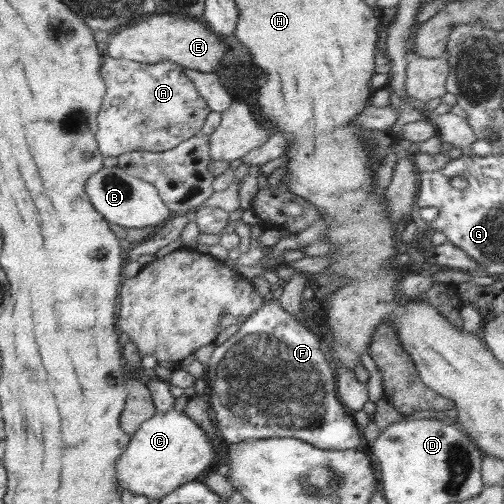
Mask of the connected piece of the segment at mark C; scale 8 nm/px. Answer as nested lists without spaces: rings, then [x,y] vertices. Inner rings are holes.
[[[174,408],[164,414],[156,412],[140,424],[116,462],[115,484],[120,494],[126,490],[130,494],[160,501],[166,494],[197,480],[213,458],[212,442],[194,420]]]

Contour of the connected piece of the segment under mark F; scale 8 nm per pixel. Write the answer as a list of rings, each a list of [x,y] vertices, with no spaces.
[[[278,300],[264,301],[224,344],[212,353],[204,369],[207,382],[206,399],[214,410],[216,426],[226,443],[270,437],[297,438],[315,447],[330,450],[356,449],[362,441],[353,415],[346,413],[337,395],[335,366],[328,359],[323,343],[307,328],[288,314]]]

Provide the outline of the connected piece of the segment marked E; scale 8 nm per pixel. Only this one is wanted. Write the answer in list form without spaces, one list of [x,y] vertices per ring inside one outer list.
[[[148,16],[146,20],[124,27],[108,43],[107,56],[134,62],[159,63],[170,61],[192,70],[214,73],[226,54],[220,35],[194,20],[178,20],[172,16]]]

